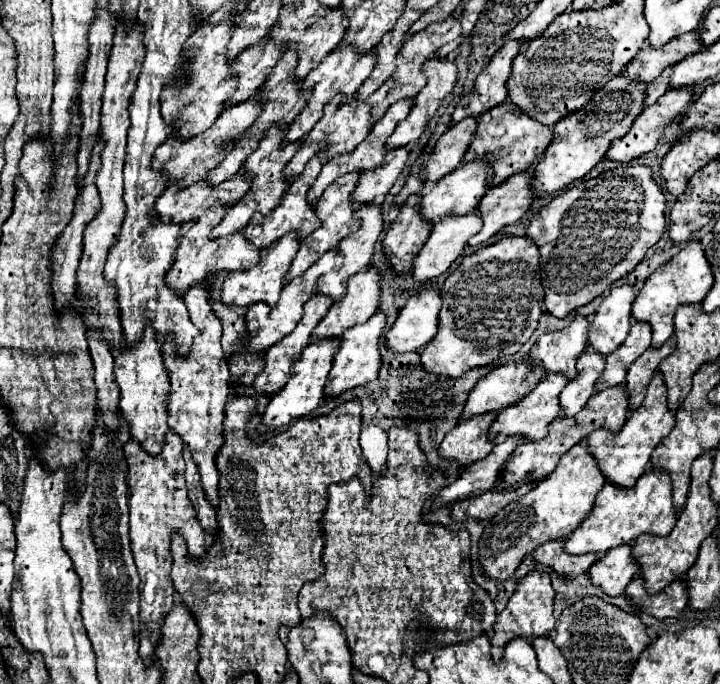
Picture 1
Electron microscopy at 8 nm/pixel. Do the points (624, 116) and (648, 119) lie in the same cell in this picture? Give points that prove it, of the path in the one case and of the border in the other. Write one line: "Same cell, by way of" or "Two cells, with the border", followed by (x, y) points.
Two cells, with the border (605, 158), (606, 151), (609, 151), (612, 141), (624, 137), (630, 131), (636, 117), (643, 111), (644, 106)

